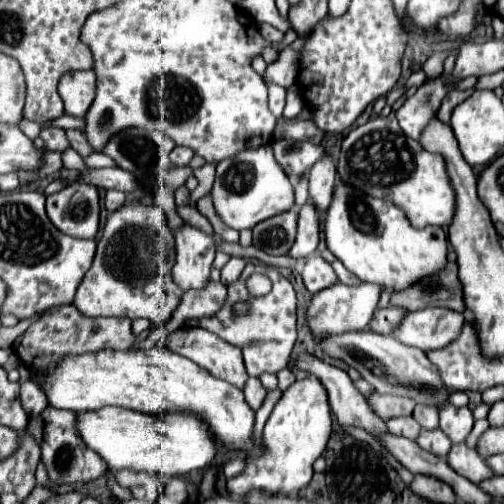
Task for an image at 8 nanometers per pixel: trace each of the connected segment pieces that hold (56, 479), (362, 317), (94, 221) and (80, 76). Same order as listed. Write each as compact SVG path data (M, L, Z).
M46 407L40 415L30 417L26 425L26 435L32 435L42 449L42 461L48 469L48 479L54 485L72 485L72 483L88 483L106 473L108 465L100 455L94 455L76 429L76 413L60 411L54 407Z
M334 283L312 297L312 305L308 307L308 325L314 331L348 331L350 327L362 329L368 327L368 321L374 317L376 303L382 295L384 287L376 283L360 283L360 285L344 285Z
M70 183L46 197L46 213L56 229L78 239L94 239L100 227L98 187Z
M68 71L60 77L58 93L64 101L64 111L74 117L86 115L96 93L96 77L92 71Z

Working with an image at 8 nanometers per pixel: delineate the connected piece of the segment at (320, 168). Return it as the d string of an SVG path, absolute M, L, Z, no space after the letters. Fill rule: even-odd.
M324 157L322 161L318 161L312 169L310 169L310 201L314 201L314 205L320 209L320 213L324 213L330 205L332 199L332 191L334 191L334 181L336 181L336 169L334 169L334 161L330 157Z

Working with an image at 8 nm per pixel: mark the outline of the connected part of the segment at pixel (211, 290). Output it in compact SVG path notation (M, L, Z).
M208 283L206 291L194 291L194 295L186 295L186 299L178 305L169 322L159 328L151 330L150 335L132 349L150 349L157 341L166 338L170 333L176 331L188 319L192 317L210 317L216 315L222 309L222 303L226 301L228 291L222 283Z

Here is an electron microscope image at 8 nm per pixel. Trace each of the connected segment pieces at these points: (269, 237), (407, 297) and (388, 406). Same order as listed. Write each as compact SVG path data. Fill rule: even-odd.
M284 211L252 229L252 245L268 255L286 255L296 235L296 211Z
M448 261L438 273L428 275L414 285L392 291L390 305L406 311L416 311L424 307L446 307L458 313L464 313L462 307L462 285L458 283L458 267L454 261Z
M374 393L370 397L370 403L376 411L376 415L382 419L382 421L388 421L392 417L402 417L402 415L412 415L416 403L414 399L408 399L408 397L396 397L396 395L380 395L380 393Z

